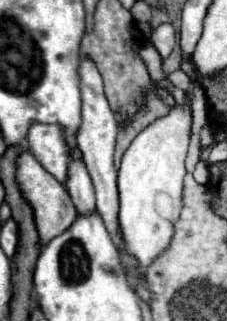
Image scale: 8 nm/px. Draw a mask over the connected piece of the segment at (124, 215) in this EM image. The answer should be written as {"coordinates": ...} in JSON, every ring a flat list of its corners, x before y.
{"coordinates":[[186,94,182,106,172,106,172,110,166,116,154,120,134,138,118,170,120,230,124,234,126,250,138,258,142,274,152,264,152,260,168,246,174,222,178,220,182,210,182,188,186,174,184,160,188,152,190,126,192,106]]}

